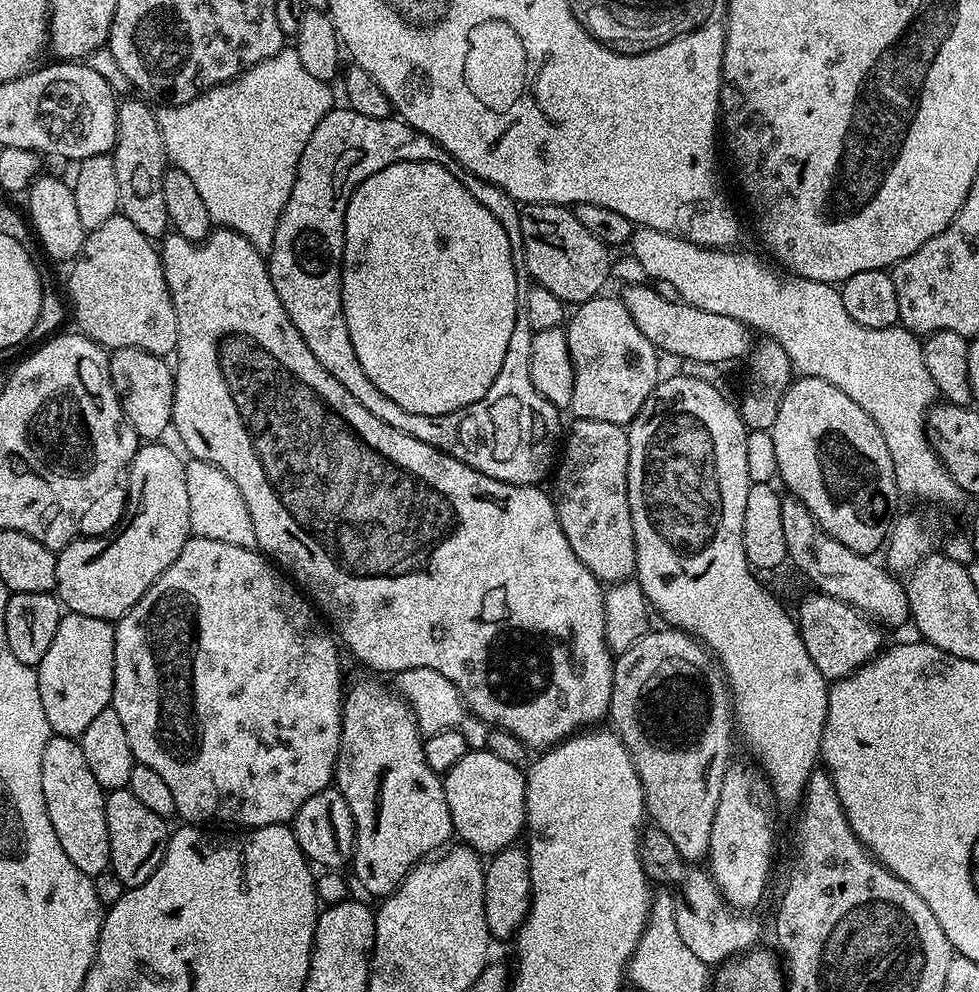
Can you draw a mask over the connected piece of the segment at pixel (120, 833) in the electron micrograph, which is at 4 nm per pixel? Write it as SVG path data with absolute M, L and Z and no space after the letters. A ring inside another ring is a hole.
M113 788L105 795L106 826L110 834L110 870L124 883L125 889L137 888L158 870L168 849L169 821L154 814L129 788Z

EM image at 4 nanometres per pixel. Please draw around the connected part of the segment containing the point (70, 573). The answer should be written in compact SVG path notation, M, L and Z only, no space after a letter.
M148 442L137 447L132 463L126 469L128 501L124 513L113 532L105 536L92 536L89 540L77 538L59 549L56 558L56 590L61 605L68 612L86 614L90 618L102 618L115 622L129 612L154 586L154 582L182 554L182 546L190 539L190 494L186 494L185 461L164 442Z

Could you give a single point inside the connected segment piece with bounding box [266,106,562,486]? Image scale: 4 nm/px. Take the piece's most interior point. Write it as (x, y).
(502, 437)

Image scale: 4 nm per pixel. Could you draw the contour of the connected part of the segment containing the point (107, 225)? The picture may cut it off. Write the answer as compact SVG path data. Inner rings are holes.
M115 214L96 229L89 231L79 256L71 261L72 273L68 276L70 312L76 315L76 324L83 335L105 350L137 348L164 358L175 353L178 342L178 314L174 310L172 295L166 282L164 267L157 245L148 239L130 218Z

